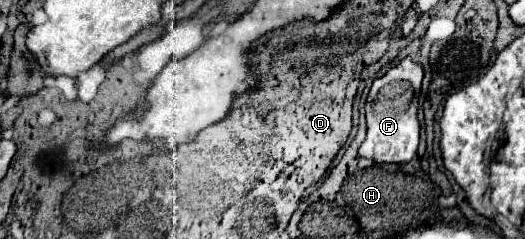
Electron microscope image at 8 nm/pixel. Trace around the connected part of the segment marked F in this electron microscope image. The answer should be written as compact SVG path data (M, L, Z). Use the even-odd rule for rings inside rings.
M405 57L399 65L375 79L367 97L367 139L359 147L359 155L377 163L409 163L419 147L419 95L423 81L423 65Z

